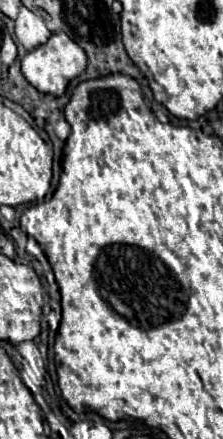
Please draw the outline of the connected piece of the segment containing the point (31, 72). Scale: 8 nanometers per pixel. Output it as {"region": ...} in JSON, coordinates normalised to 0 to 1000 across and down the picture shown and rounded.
{"region":[[[291,73],[238,77],[202,100],[166,105],[157,114],[121,118],[112,132],[94,137],[94,164],[148,191],[175,210],[193,214],[238,214],[238,219],[283,219],[300,210],[300,196],[327,178],[363,173],[390,155],[390,128],[363,105],[345,105]]]}

